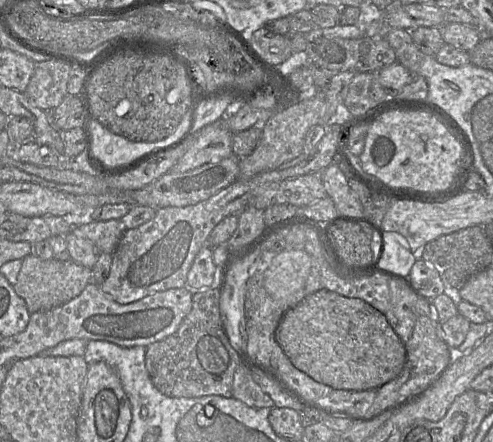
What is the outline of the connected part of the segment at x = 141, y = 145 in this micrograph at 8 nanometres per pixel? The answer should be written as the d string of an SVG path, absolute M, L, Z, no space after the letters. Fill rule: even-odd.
M188 110L177 129L165 139L156 142L131 141L111 132L90 116L85 129L89 134L93 157L101 160L109 171L118 172L132 166L144 156L175 143L187 130L189 119Z

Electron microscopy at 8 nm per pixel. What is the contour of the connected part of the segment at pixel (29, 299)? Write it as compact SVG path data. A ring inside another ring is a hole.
M29 254L22 259L14 290L24 300L29 313L32 314L67 303L77 297L91 281L93 281L92 269L70 259L61 261L53 257L44 260L34 254Z

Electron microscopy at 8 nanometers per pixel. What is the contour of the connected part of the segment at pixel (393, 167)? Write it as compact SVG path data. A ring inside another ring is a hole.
M393 110L380 116L368 127L359 158L364 174L378 177L388 187L425 193L453 190L466 166L463 144L437 117L426 111Z

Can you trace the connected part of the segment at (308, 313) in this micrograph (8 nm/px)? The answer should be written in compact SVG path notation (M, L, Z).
M321 289L307 295L282 316L275 339L292 364L315 381L343 390L378 388L397 377L406 362L406 347L385 315L360 298L342 296Z

